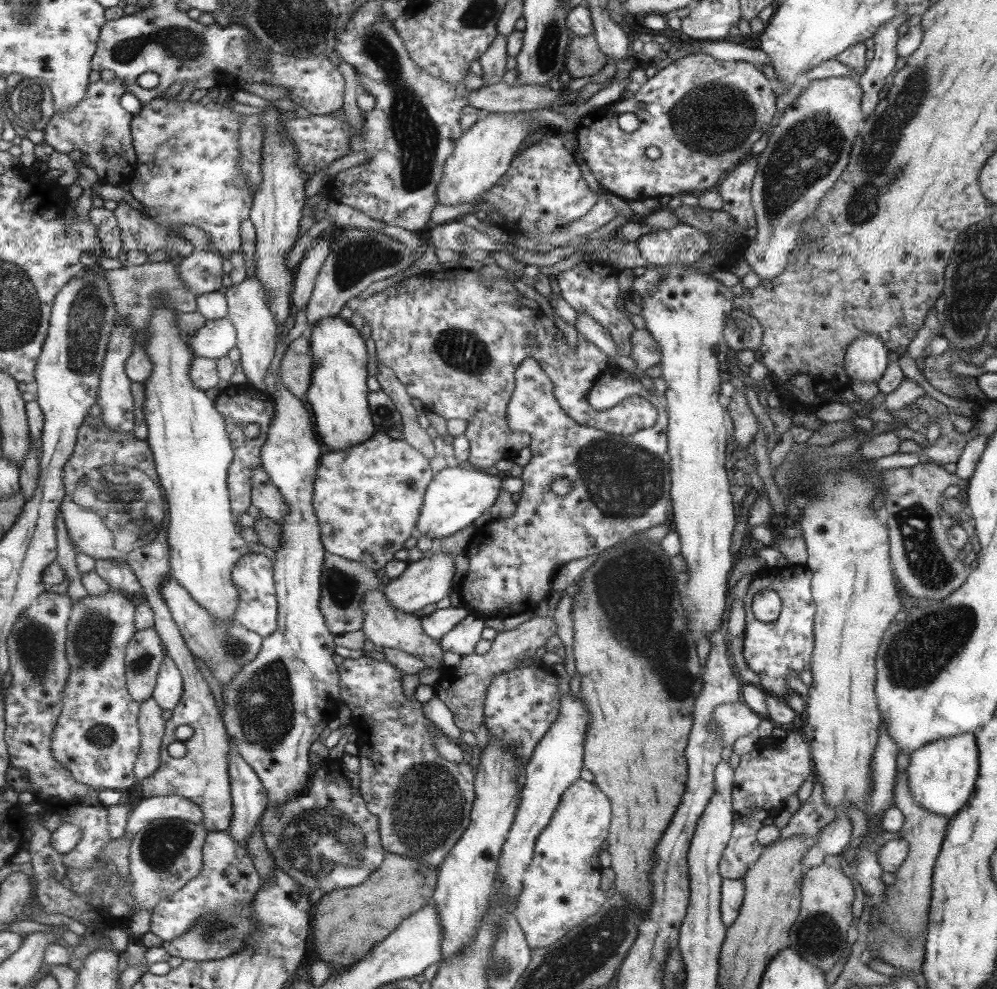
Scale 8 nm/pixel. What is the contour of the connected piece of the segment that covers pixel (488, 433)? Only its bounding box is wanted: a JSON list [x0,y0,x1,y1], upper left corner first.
[345,264,657,470]

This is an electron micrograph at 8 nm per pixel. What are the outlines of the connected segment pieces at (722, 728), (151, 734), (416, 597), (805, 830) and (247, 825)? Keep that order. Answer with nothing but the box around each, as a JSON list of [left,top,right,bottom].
[[709,702,764,748],[136,698,166,780],[380,547,456,613],[780,781,836,845],[226,736,269,849]]

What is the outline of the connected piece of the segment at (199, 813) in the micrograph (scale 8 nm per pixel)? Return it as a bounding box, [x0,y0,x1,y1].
[122,794,203,840]

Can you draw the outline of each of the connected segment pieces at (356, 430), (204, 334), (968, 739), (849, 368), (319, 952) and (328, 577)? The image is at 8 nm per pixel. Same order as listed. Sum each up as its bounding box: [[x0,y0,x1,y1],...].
[[306,316,376,450],[190,316,237,359],[908,733,980,819],[845,331,888,384],[310,851,438,973],[321,552,380,635]]

